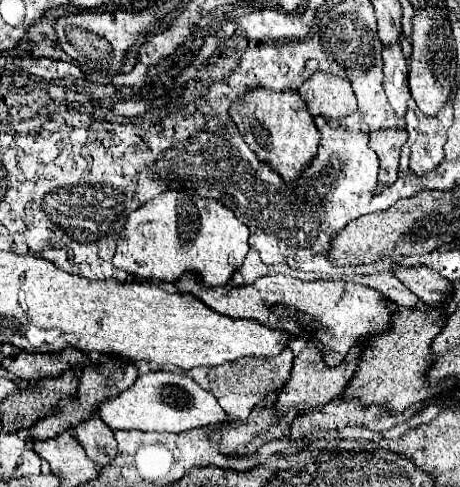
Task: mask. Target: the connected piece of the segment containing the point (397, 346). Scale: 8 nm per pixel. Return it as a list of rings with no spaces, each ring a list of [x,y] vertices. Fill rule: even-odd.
[[[399,308],[395,314],[389,332],[377,336],[369,342],[367,352],[359,360],[359,372],[355,380],[343,388],[343,400],[359,400],[359,404],[381,404],[387,412],[405,412],[409,406],[431,400],[439,394],[439,388],[429,388],[425,384],[423,372],[431,360],[431,340],[443,328],[443,308],[433,308],[429,312]]]

